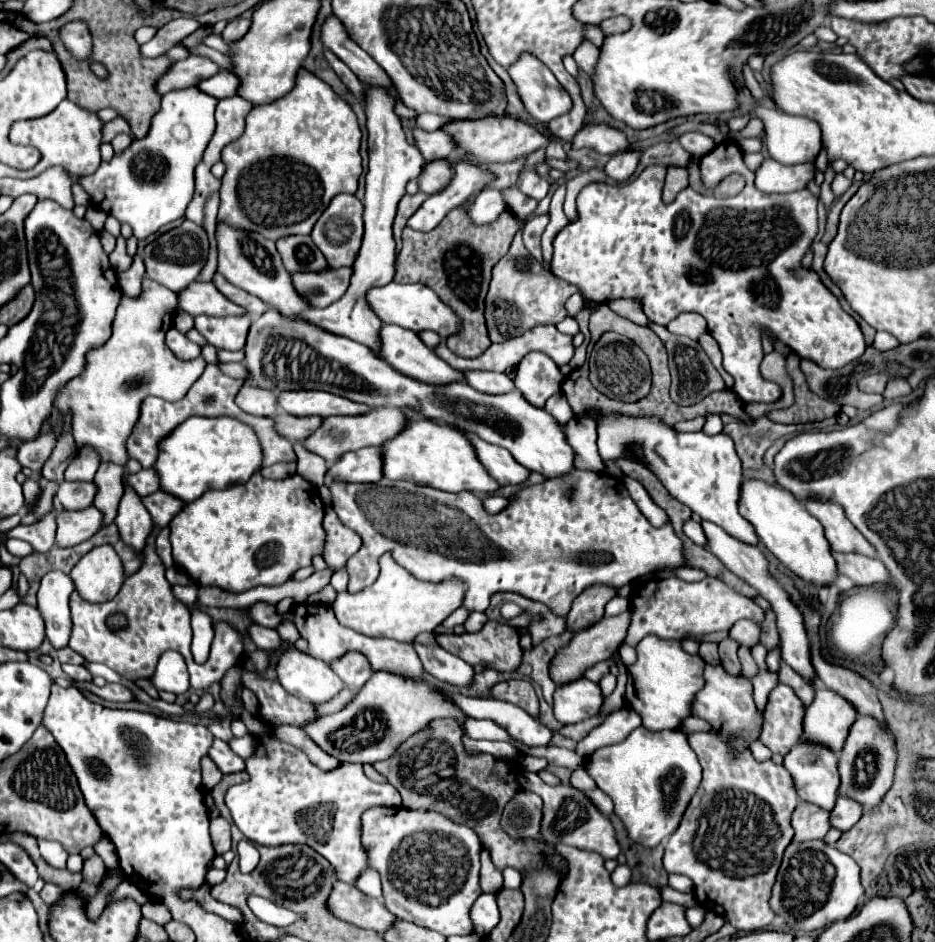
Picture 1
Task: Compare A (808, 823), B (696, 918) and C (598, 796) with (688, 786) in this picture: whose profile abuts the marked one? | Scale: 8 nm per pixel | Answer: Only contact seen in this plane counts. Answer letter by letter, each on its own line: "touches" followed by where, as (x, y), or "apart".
A: apart
B: apart
C: touches (608, 795)

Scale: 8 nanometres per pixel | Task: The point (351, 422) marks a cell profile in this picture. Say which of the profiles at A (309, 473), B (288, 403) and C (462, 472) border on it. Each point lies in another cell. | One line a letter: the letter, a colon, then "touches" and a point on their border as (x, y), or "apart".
A: touches (315, 453)
B: touches (347, 414)
C: touches (397, 435)

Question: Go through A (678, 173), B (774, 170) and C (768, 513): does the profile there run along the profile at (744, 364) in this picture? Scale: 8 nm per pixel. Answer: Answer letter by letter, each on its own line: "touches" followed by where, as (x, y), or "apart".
A: touches (663, 187)
B: touches (774, 192)
C: apart

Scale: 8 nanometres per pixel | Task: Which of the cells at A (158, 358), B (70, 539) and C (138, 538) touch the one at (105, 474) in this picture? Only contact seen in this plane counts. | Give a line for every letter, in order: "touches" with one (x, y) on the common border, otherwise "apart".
A: touches (113, 462)
B: touches (101, 512)
C: touches (119, 501)

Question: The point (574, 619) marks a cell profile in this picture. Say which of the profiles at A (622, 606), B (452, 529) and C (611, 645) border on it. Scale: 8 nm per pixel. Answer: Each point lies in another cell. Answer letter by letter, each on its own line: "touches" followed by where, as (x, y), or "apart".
A: touches (607, 603)
B: touches (584, 589)
C: touches (590, 625)

